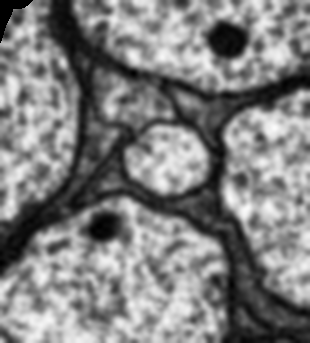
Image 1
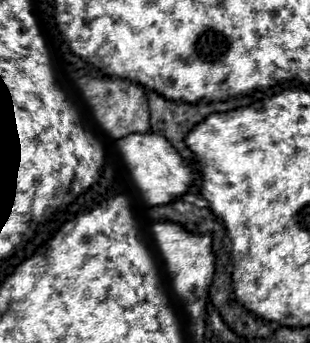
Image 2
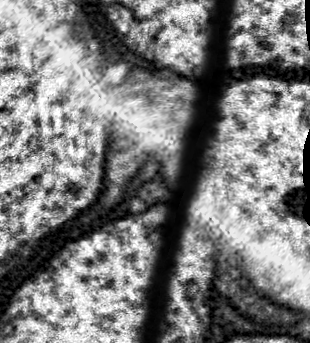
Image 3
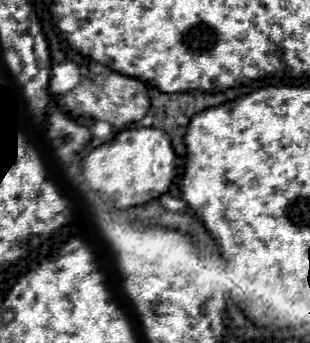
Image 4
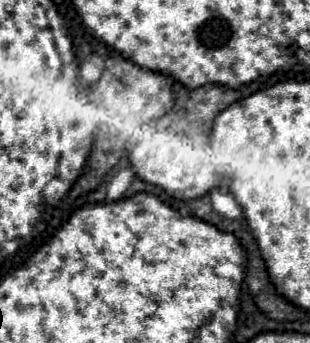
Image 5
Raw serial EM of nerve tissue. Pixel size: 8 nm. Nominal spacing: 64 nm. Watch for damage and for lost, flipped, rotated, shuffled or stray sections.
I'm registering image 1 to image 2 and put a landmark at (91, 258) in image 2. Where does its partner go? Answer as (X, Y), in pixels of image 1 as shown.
(59, 269)

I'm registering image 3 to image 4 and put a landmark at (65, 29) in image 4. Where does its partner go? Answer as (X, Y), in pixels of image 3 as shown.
(127, 30)

